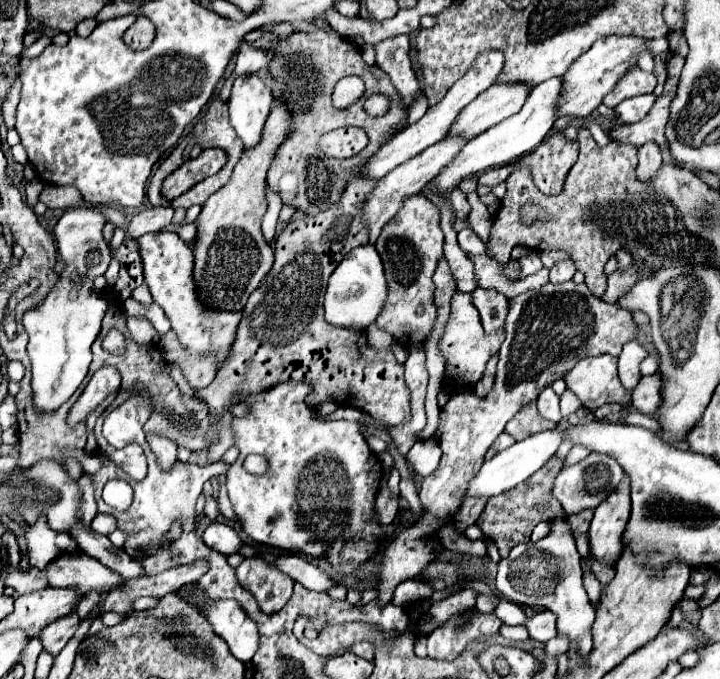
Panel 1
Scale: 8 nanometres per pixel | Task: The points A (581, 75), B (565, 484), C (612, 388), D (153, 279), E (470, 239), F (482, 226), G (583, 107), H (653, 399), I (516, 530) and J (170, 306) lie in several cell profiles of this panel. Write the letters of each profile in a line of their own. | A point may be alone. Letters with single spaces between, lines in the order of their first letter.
A G
B
C
D J
E
F
H
I

